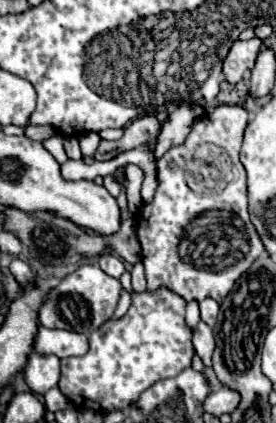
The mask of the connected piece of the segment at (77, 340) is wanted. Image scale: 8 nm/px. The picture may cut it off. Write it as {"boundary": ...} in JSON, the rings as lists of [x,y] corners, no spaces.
{"boundary":[[[38,325],[34,335],[32,349],[42,355],[56,355],[60,359],[72,355],[84,355],[88,351],[88,335],[76,331],[62,331],[62,329],[48,329]]]}

